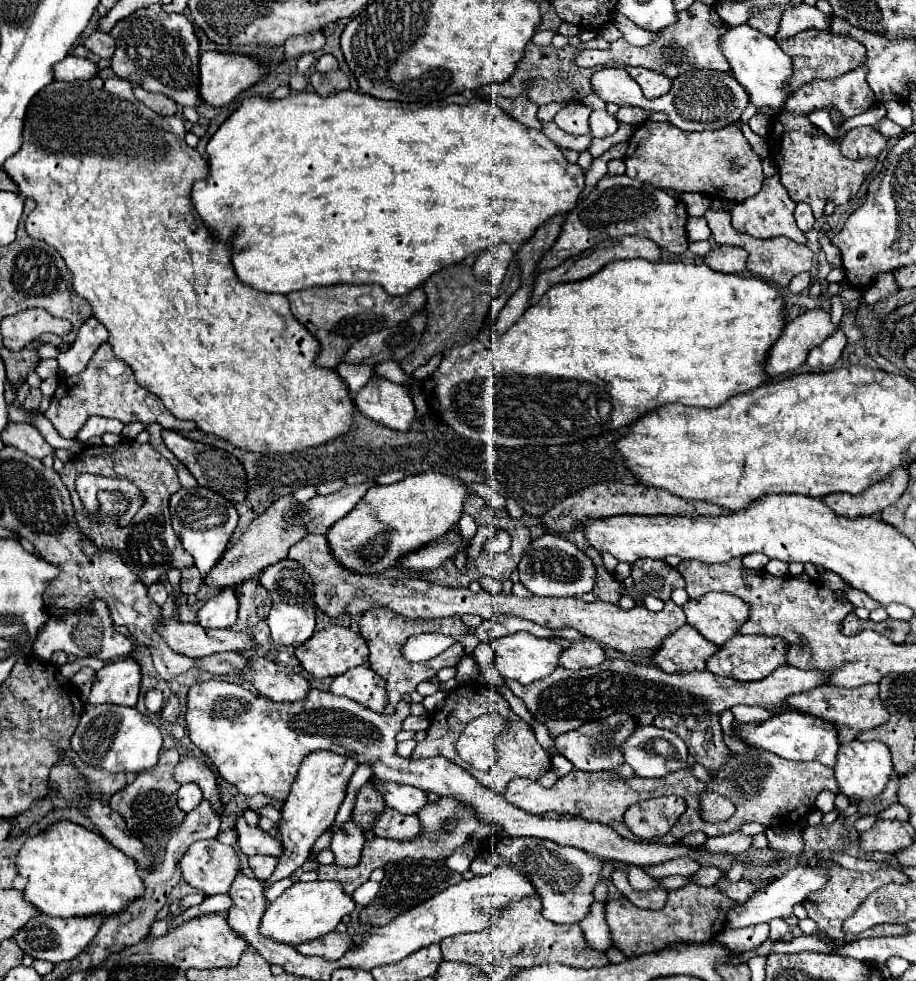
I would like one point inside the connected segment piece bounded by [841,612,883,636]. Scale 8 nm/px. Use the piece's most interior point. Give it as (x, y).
(851, 625)

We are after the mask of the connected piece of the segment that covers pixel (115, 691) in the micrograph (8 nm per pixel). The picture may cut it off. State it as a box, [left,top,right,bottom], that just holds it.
[89,658,139,706]

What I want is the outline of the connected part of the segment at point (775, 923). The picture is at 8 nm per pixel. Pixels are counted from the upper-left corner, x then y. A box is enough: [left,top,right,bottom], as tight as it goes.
[769,918,801,940]

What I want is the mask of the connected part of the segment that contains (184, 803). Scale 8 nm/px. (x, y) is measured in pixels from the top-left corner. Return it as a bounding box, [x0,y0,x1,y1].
[177,782,203,812]

